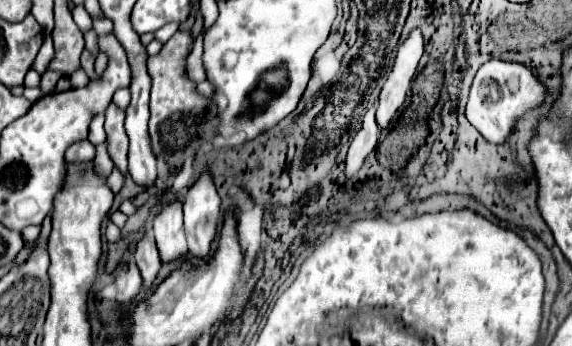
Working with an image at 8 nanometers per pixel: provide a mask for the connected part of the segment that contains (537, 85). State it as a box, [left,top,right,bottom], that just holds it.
[465,59,545,143]

